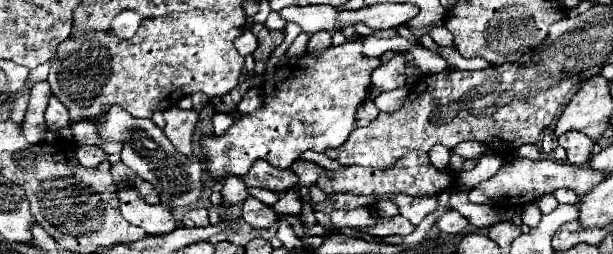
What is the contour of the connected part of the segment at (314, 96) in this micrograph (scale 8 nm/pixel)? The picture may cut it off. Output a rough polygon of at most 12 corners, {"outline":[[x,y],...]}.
{"outline":[[363,42],[287,60],[263,106],[201,138],[211,178],[341,146],[371,72]]}

